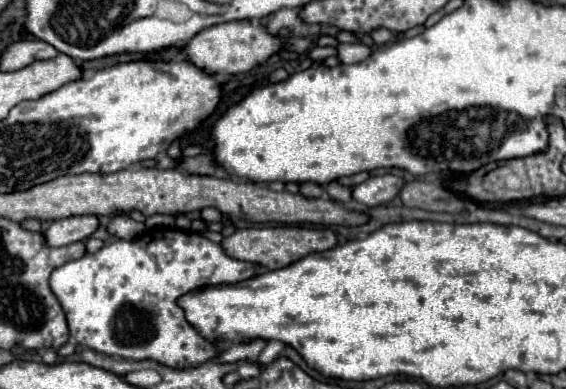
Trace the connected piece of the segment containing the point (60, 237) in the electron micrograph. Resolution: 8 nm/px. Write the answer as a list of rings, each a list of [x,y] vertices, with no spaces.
[[[82,215],[82,217],[68,217],[54,221],[50,229],[44,233],[48,245],[62,247],[76,241],[88,239],[96,229],[100,227],[100,221],[96,215]]]

